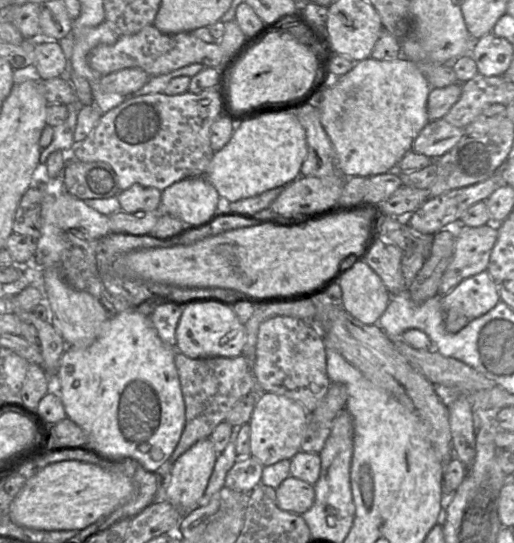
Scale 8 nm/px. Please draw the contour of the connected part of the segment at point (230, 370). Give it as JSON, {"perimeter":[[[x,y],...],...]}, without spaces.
{"perimeter":[[[176,351],[175,365],[185,404],[185,426],[170,458],[162,465],[161,470],[154,472],[159,474],[161,483],[169,478],[174,462],[197,441],[210,437],[215,427],[226,419],[237,401],[252,393],[256,385],[252,368],[242,354],[236,357],[192,359]]]}

